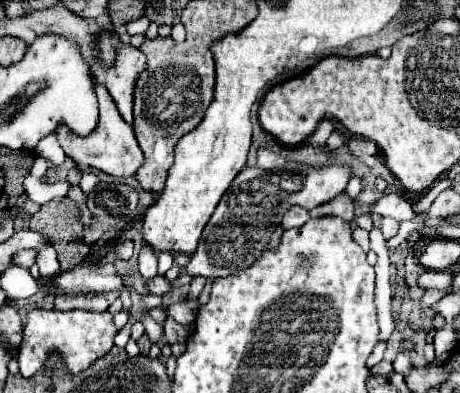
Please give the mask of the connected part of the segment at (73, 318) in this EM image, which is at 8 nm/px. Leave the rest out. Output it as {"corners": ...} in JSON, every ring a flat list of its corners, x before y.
{"corners":[[36,309,28,313,24,325,24,341,18,351,18,365,24,377,32,377,44,367,44,359,50,351,60,351,66,359,70,373,80,373,88,369,98,357,106,355,114,347,116,329,112,325,112,315,106,313,88,313,82,309,74,311,44,311]]}

